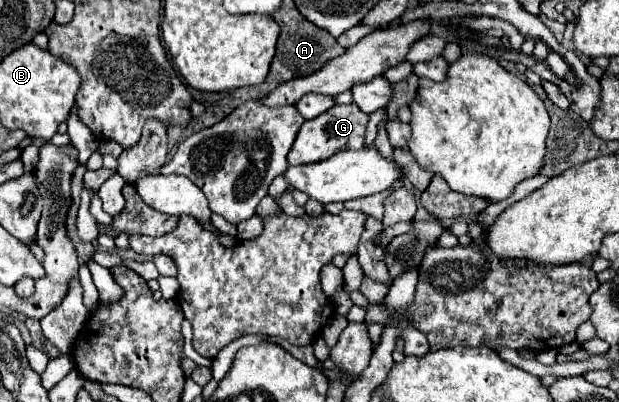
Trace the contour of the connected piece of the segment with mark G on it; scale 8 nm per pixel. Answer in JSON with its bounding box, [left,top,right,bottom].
[288,106,368,166]

